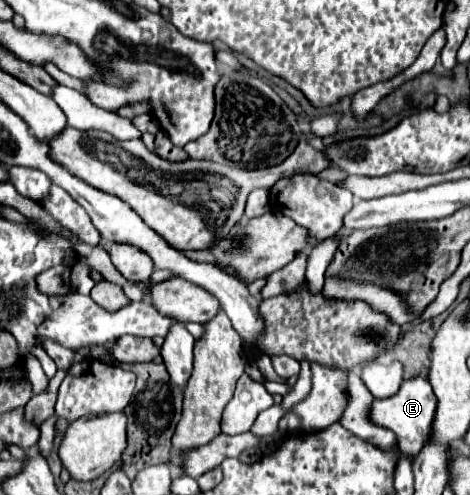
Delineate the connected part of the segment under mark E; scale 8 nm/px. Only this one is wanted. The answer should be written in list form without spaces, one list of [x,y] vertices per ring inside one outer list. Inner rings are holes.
[[[421,375],[419,379],[411,379],[411,381],[403,381],[401,389],[389,397],[389,399],[375,399],[373,407],[369,409],[369,419],[373,419],[373,423],[377,423],[379,427],[391,429],[397,439],[399,439],[399,447],[401,451],[405,451],[407,455],[417,455],[421,451],[421,447],[427,443],[429,439],[429,431],[431,431],[431,421],[435,415],[435,393],[431,389],[431,385],[425,381],[427,377]]]

